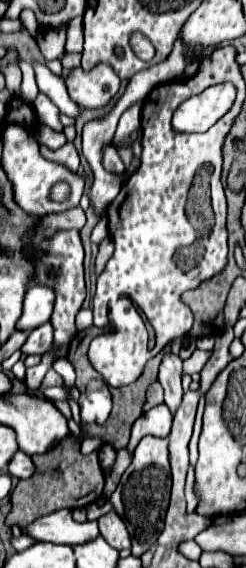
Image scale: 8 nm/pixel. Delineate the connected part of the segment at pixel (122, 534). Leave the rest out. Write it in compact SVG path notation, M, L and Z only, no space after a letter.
M110 510L108 514L104 514L100 520L98 520L98 526L100 526L100 534L102 538L116 550L124 550L124 548L130 548L132 546L132 538L122 522L122 518Z

